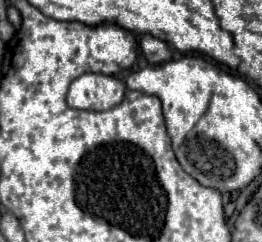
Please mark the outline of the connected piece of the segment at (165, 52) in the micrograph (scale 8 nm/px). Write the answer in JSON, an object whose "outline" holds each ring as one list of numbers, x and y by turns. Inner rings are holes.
{"outline":[[144,34,140,38,140,48,142,48,142,54,146,56,146,60,150,64,158,64,158,62,166,62,172,58,170,50,168,50,168,44,160,38,154,38,150,34]]}

